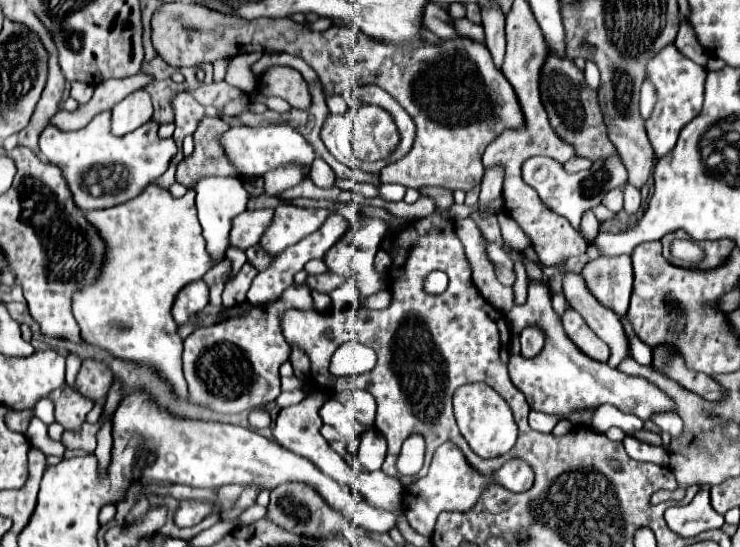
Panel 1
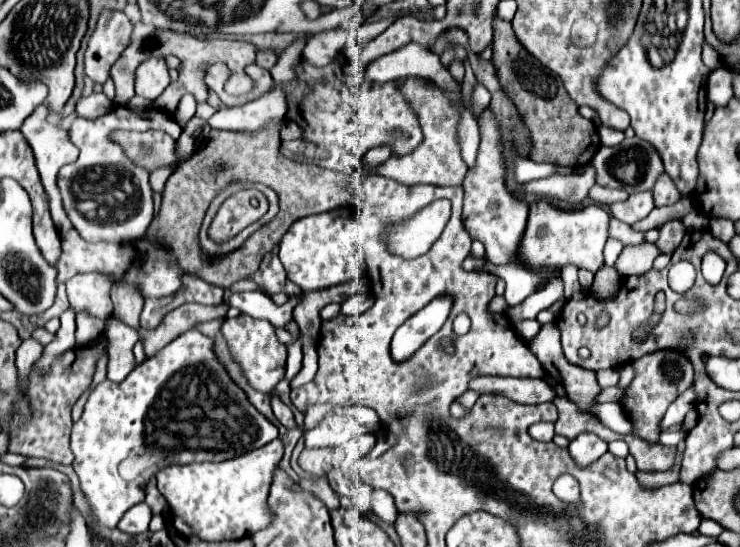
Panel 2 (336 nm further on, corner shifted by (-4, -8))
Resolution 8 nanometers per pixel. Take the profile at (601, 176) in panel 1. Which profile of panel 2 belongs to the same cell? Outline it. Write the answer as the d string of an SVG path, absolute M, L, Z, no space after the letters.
M624 139L620 145L616 147L600 147L592 159L592 165L596 169L596 183L602 187L610 187L610 189L624 189L626 193L640 193L640 191L648 191L652 189L654 181L658 179L658 175L664 171L662 161L656 153L656 149L638 139Z

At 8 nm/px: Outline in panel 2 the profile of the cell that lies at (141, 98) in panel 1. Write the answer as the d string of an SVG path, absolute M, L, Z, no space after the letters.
M148 59L136 69L136 95L156 99L170 85L170 75L164 59Z

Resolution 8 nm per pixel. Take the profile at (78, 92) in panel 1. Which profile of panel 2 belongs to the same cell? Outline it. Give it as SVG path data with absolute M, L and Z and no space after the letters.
M92 93L88 97L82 97L76 105L76 113L82 117L98 117L112 109L112 101L104 93Z

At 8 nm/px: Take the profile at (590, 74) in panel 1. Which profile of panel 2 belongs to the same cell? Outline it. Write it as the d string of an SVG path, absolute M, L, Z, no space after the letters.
M602 123L598 125L598 133L600 133L600 139L602 139L602 145L610 147L618 145L618 143L625 138L622 131L618 131L618 129L608 129L608 127L604 127Z

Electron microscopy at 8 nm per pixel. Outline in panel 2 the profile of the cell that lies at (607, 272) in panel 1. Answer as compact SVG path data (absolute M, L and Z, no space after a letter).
M546 201L530 205L528 227L520 245L520 261L528 269L562 269L574 263L580 269L596 273L604 265L604 243L608 239L608 213L598 205L588 205L584 209L566 213L550 207Z

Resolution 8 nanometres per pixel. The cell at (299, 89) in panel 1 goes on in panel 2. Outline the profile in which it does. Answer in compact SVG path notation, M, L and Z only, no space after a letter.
M258 51L258 55L256 55L256 65L264 67L264 69L270 69L276 61L278 61L278 57L270 51Z

